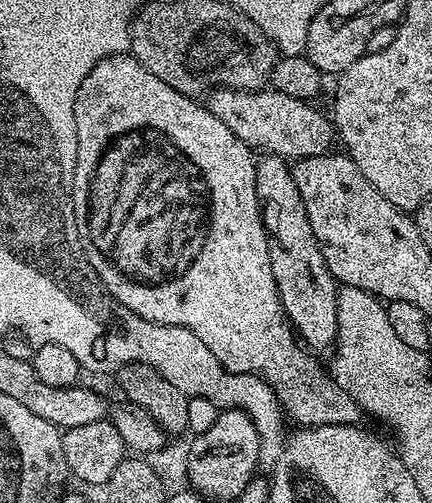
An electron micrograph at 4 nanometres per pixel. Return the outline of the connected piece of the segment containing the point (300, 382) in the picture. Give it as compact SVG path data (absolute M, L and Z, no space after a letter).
M130 53L110 55L97 61L97 65L89 69L85 81L81 81L81 89L77 89L73 117L77 133L77 165L71 172L71 200L79 234L79 246L82 258L87 259L89 265L93 265L107 292L142 319L165 325L177 325L197 333L197 337L205 341L209 353L213 353L213 357L221 361L226 371L260 375L273 389L284 416L292 424L299 427L319 427L322 423L358 424L359 415L361 416L359 403L353 401L353 397L349 397L345 389L337 386L330 374L325 373L324 368L322 371L318 363L313 360L316 358L300 346L291 322L283 312L277 293L277 281L273 281L273 265L269 261L267 230L263 227L263 218L257 201L256 152L248 147L245 141L241 141L241 137L237 137L233 129L228 129L222 121L217 121L214 113L202 102L196 101L190 95L177 93L177 89L169 89L169 85L165 85L161 77L153 77L153 73L149 73L145 65L137 62L135 56Z

